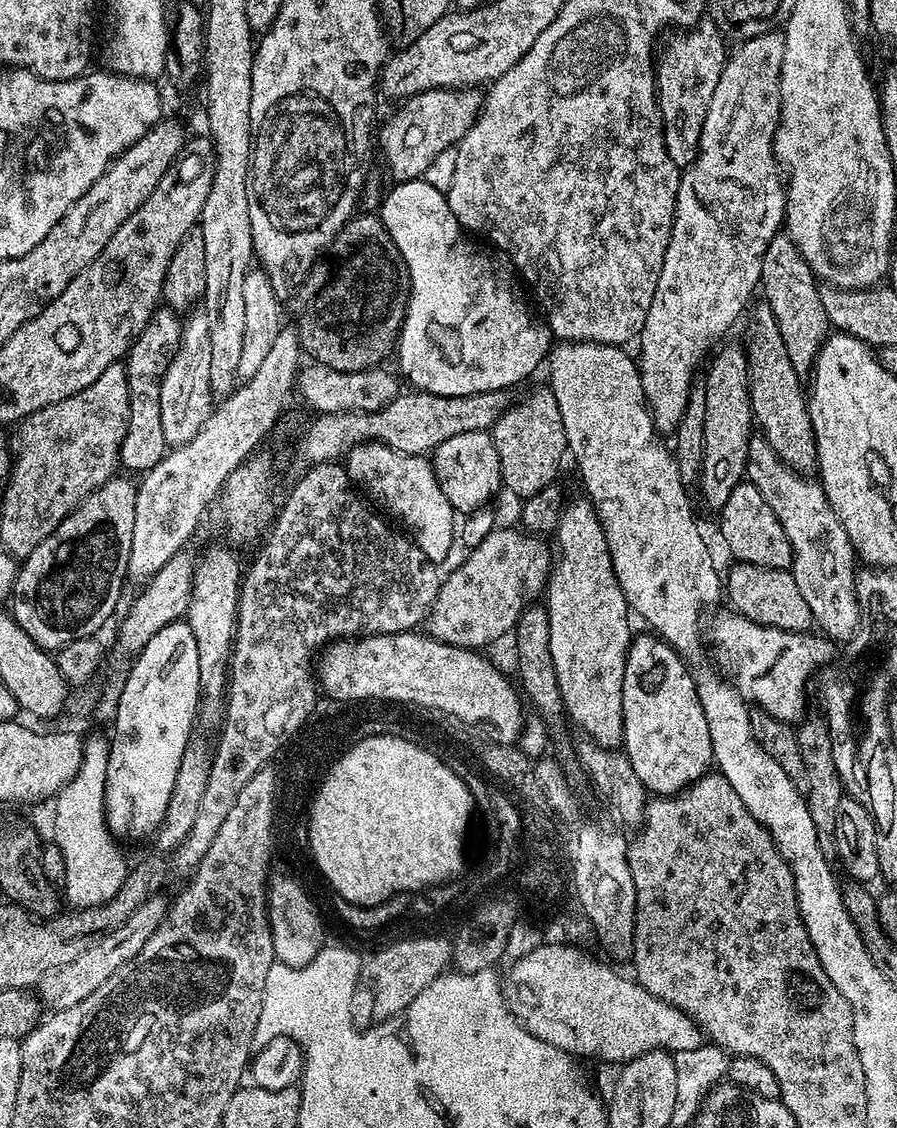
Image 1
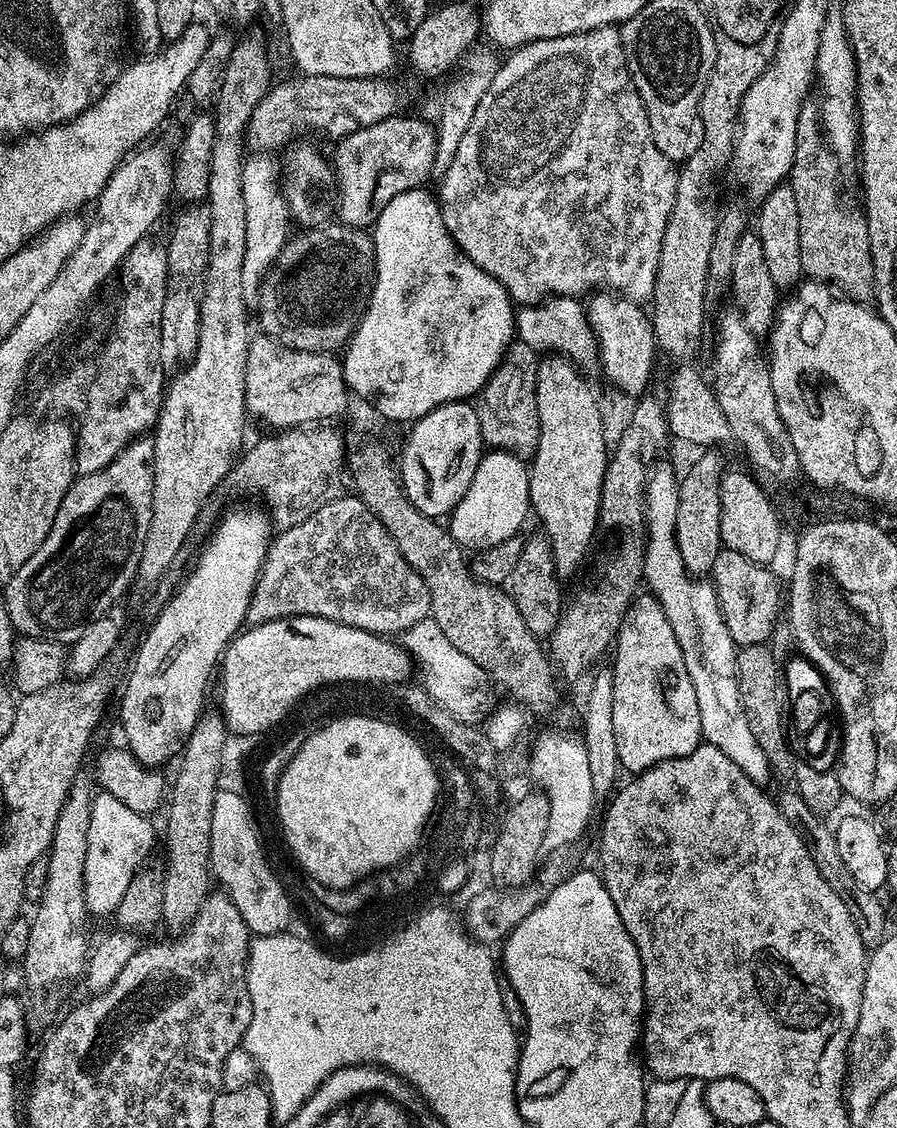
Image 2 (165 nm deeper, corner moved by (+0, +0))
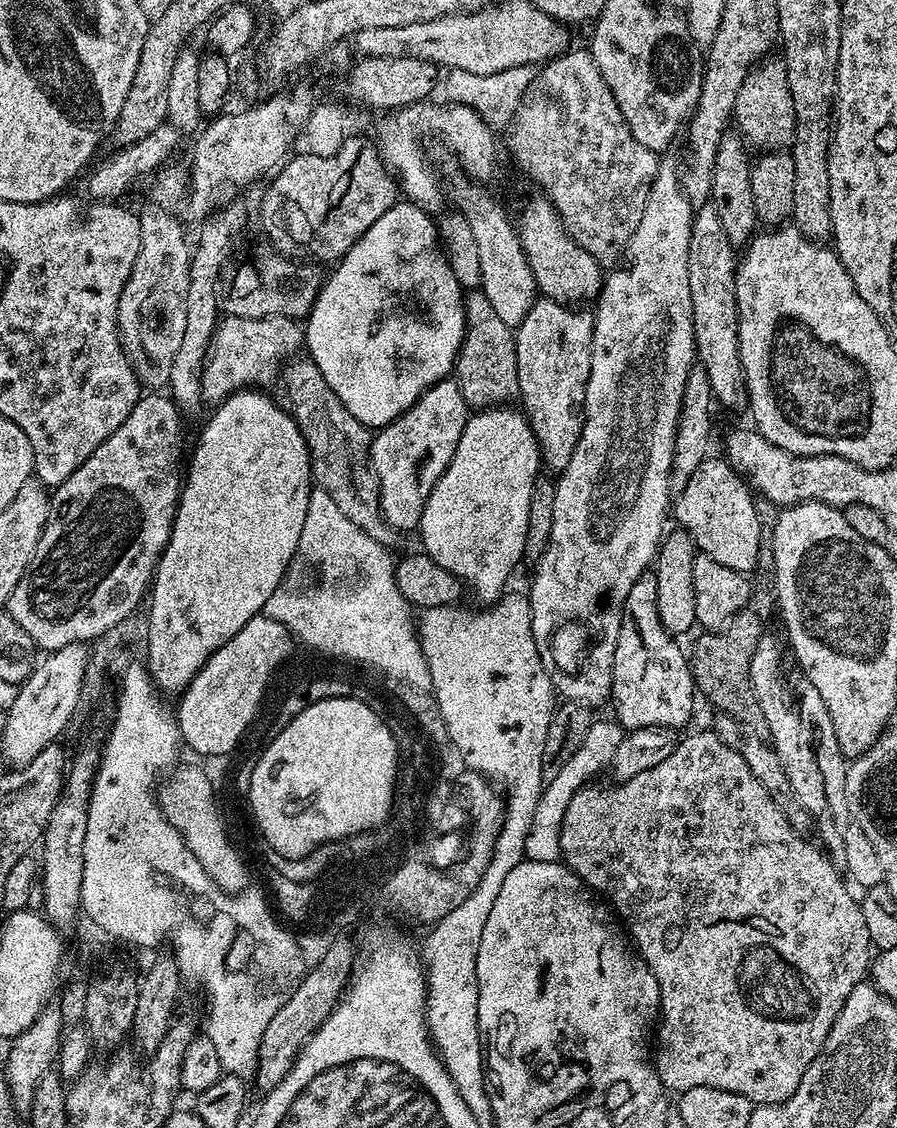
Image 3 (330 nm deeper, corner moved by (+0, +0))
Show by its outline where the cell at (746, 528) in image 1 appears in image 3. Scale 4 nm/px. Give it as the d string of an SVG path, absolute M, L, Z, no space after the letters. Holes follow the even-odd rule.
M727 459L703 460L675 497L674 516L703 555L735 572L751 573L758 562L759 518L754 492Z

